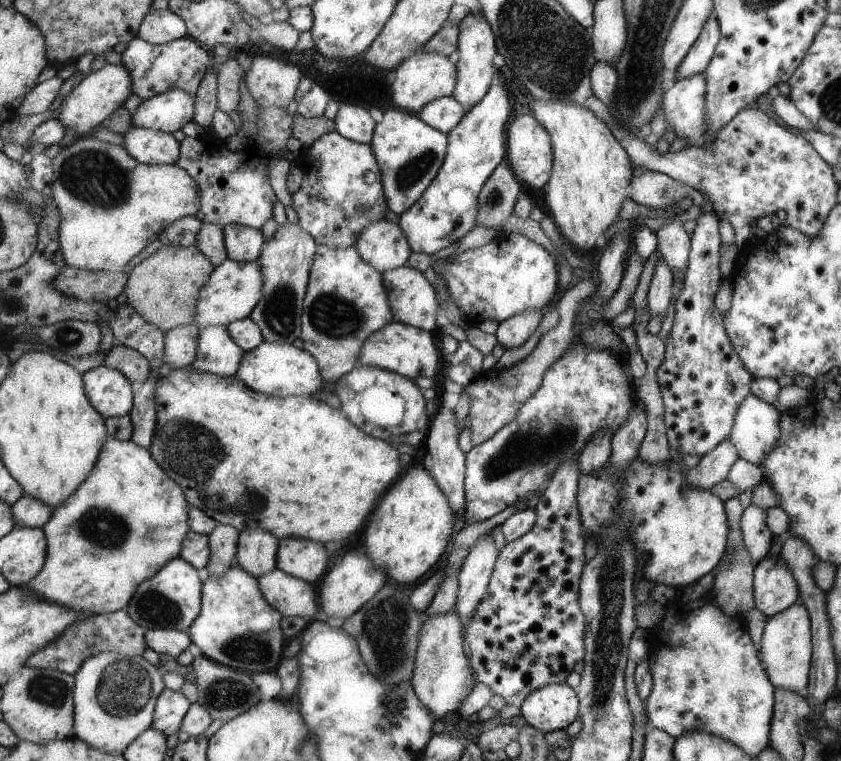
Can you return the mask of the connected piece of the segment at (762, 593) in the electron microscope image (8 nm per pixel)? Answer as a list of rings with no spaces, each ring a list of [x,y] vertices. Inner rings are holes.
[[[779,556],[757,560],[752,574],[753,607],[766,618],[799,601],[799,585],[792,570]]]

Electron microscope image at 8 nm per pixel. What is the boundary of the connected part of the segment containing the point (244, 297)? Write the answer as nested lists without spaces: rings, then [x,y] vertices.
[[[228,258],[208,276],[207,282],[199,289],[195,325],[227,326],[237,319],[244,319],[249,316],[249,312],[256,306],[261,298],[261,284],[264,283],[263,269],[259,264],[259,258],[253,262],[238,263]]]

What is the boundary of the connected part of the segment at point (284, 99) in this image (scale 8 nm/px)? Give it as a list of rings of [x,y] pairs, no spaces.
[[[259,55],[251,60],[243,80],[253,100],[286,108],[301,76],[297,66]]]

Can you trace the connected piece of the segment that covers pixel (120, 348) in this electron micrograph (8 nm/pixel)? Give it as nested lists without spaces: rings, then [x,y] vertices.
[[[114,345],[107,353],[104,363],[113,370],[124,372],[128,380],[144,383],[151,374],[151,366],[148,360],[136,350],[123,345]]]

